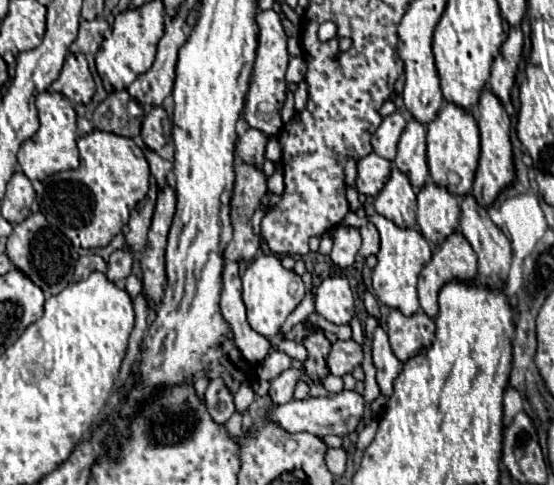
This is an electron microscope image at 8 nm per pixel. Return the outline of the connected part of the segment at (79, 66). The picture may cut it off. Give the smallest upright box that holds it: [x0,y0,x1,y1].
[52,55,96,107]

